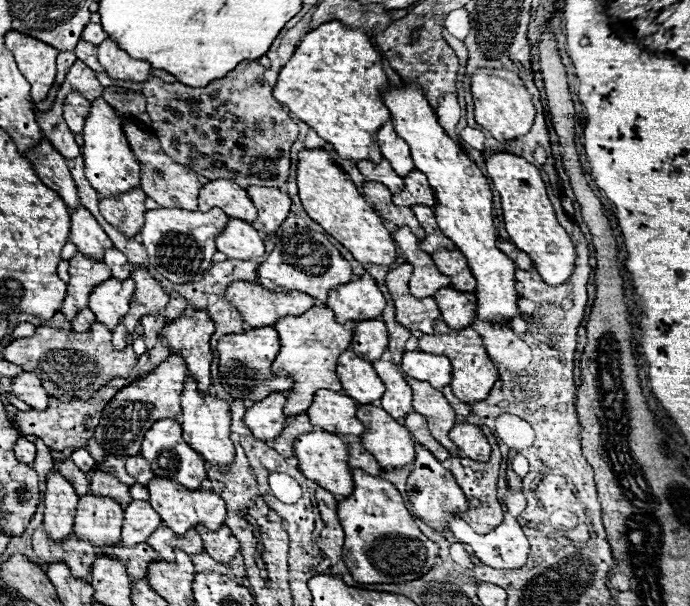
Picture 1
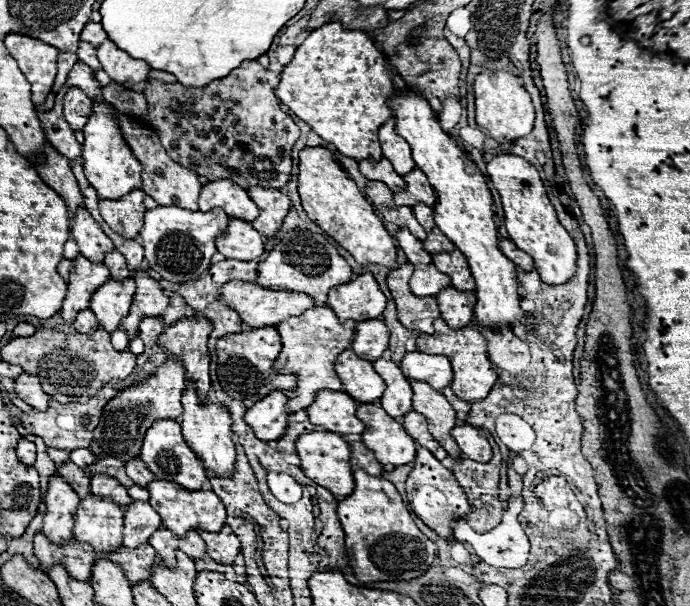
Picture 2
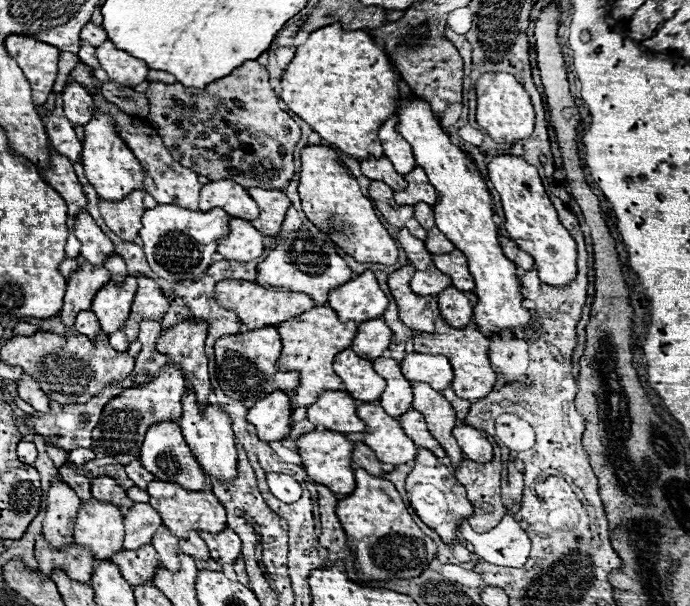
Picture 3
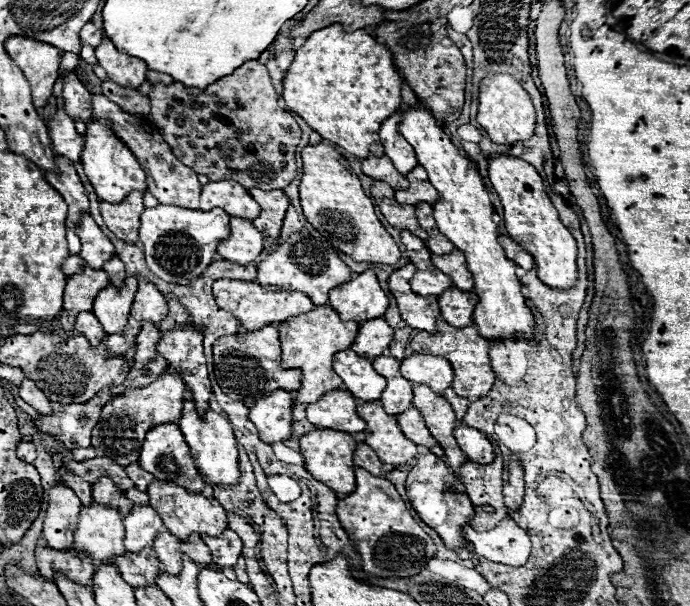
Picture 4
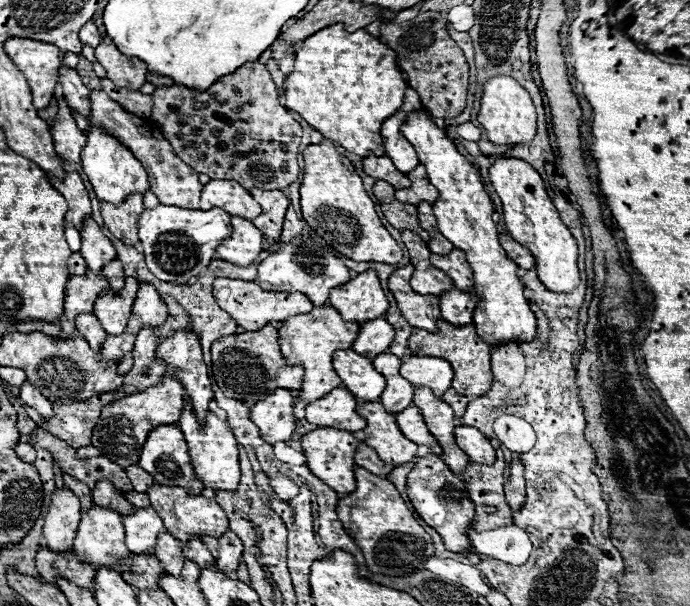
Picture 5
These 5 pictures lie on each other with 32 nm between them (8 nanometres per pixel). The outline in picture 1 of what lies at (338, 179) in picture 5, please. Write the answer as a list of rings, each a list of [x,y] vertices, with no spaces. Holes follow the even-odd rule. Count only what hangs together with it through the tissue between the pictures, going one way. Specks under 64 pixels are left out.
[[[300,150],[298,152],[298,192],[308,216],[318,222],[330,236],[346,246],[352,256],[362,264],[392,266],[396,260],[396,242],[386,230],[382,218],[364,200],[354,182],[332,162],[326,150]]]

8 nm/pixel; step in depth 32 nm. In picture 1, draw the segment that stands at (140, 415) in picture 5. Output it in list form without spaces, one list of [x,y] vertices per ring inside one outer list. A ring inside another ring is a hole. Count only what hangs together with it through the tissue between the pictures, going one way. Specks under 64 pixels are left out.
[[[172,352],[156,370],[150,370],[136,382],[118,390],[118,394],[106,404],[102,420],[94,432],[94,438],[104,446],[108,456],[134,456],[140,452],[140,444],[148,428],[164,418],[178,418],[182,414],[180,394],[186,378],[186,362],[180,354]]]

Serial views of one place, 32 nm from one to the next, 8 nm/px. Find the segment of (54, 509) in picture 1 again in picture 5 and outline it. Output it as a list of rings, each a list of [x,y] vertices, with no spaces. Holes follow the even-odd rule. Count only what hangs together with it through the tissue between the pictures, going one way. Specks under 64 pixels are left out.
[[[54,488],[52,504],[44,518],[44,540],[54,552],[72,550],[72,540],[80,522],[80,500],[68,488]]]

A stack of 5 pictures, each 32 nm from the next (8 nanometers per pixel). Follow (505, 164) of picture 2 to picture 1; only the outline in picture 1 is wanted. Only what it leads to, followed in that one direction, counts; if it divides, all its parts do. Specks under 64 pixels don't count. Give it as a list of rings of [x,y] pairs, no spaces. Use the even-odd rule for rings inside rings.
[[[498,152],[492,154],[486,160],[486,170],[492,178],[494,188],[502,196],[502,210],[504,210],[504,224],[510,234],[512,244],[516,244],[520,250],[524,250],[532,262],[542,280],[550,286],[564,284],[572,272],[574,272],[574,244],[570,242],[566,230],[558,224],[554,208],[546,194],[546,184],[540,176],[540,170],[526,162],[520,156]]]

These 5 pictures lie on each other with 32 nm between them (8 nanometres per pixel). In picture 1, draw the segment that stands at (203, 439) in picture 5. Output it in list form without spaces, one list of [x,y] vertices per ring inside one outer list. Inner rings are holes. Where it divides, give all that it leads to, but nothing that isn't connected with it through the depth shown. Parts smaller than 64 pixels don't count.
[[[188,376],[180,396],[182,402],[182,430],[184,440],[206,460],[208,466],[228,466],[234,458],[234,444],[230,440],[230,406],[222,398],[198,390],[198,382]]]

